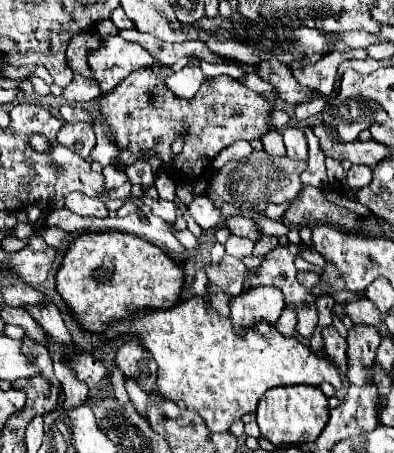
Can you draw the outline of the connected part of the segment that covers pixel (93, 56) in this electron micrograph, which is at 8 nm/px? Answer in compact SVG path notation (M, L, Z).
M116 34L102 38L98 48L88 50L88 64L92 68L92 76L100 84L100 90L110 92L132 70L152 66L154 58L140 44L128 42Z

